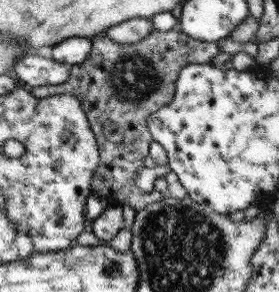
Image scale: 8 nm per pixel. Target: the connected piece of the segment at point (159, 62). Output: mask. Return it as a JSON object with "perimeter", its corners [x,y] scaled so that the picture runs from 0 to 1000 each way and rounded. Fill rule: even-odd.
{"perimeter":[[[642,99],[616,106],[552,103],[530,127],[505,134],[477,151],[430,151],[394,123],[341,123],[326,134],[330,161],[319,192],[294,212],[254,226],[254,257],[244,271],[179,298],[147,308],[147,329],[201,325],[201,318],[272,325],[297,377],[312,390],[330,452],[348,476],[355,507],[355,565],[333,596],[326,647],[358,661],[373,678],[394,685],[394,702],[466,702],[495,723],[538,705],[545,695],[581,688],[591,671],[566,651],[545,651],[538,661],[516,661],[487,637],[487,599],[516,572],[513,545],[538,527],[538,497],[548,483],[530,452],[530,397],[573,377],[588,360],[616,346],[627,322],[627,284],[638,271],[645,240],[681,219],[753,219],[767,195],[789,182],[781,144],[738,144],[695,134]]]}

